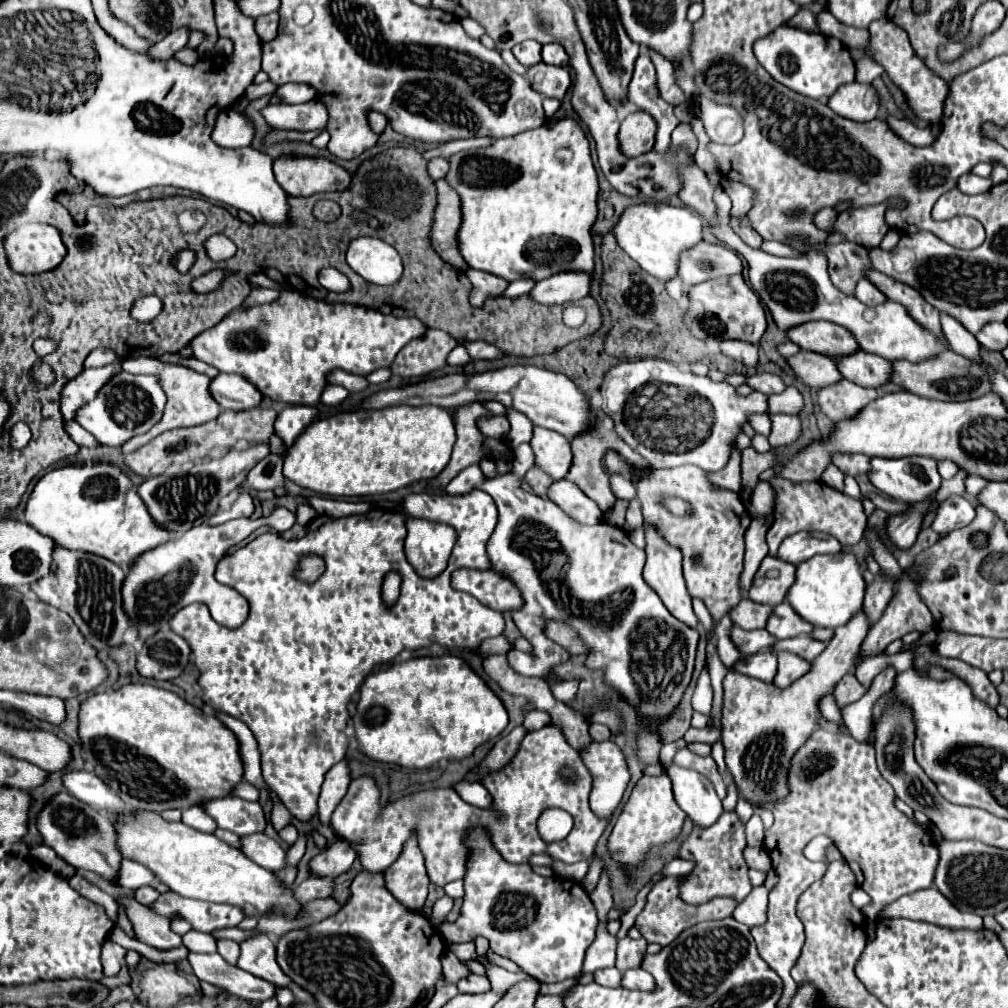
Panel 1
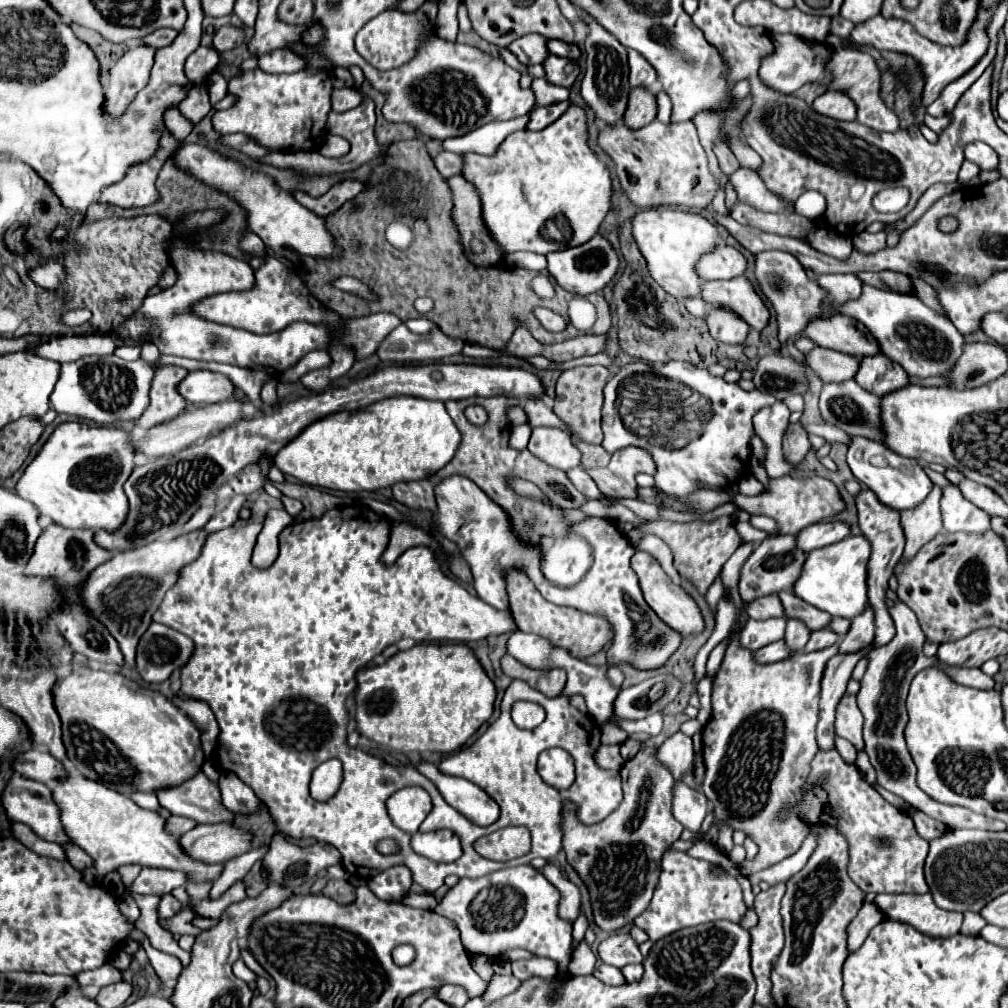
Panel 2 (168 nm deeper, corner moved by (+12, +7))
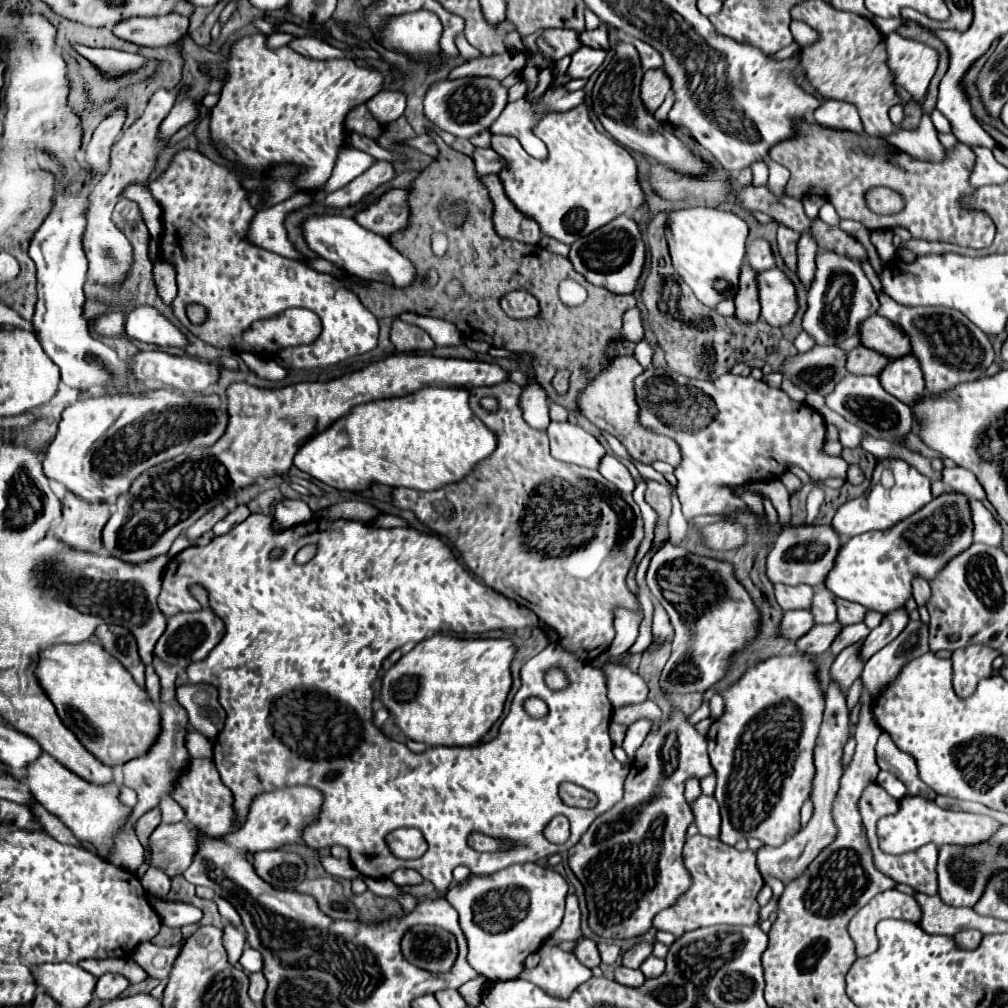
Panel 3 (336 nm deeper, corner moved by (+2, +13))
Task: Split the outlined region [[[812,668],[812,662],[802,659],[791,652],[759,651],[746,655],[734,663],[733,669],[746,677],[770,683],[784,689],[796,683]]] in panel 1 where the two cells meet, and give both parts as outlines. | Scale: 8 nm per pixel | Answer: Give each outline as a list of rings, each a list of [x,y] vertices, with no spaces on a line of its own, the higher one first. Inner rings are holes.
[[[770,650],[759,651],[753,655],[746,655],[734,663],[733,669],[746,677],[752,677],[772,684],[777,673],[778,654]]]
[[[778,652],[778,668],[772,685],[778,689],[784,689],[796,683],[812,668],[812,662],[802,659],[791,652]]]

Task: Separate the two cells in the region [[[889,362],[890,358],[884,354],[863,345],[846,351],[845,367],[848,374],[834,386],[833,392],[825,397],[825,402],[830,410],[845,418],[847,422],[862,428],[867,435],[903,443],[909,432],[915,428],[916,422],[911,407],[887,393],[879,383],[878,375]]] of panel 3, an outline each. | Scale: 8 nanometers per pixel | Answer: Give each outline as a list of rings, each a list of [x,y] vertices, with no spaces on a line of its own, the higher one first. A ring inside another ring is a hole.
[[[863,345],[846,351],[846,370],[855,375],[878,376],[889,362],[890,358],[884,354],[879,354],[876,350],[871,350]]]
[[[848,373],[825,397],[825,402],[830,410],[874,438],[903,443],[916,425],[911,407],[887,393],[879,383],[878,376]]]

